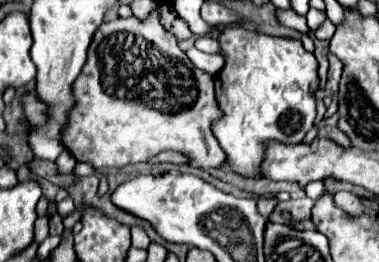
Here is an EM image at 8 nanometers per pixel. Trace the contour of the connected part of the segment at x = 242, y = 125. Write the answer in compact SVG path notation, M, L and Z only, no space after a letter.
M227 27L219 35L219 43L225 55L225 67L215 75L215 99L223 117L213 121L211 131L227 153L221 171L231 171L247 179L261 179L261 163L265 159L265 145L269 141L295 145L301 143L307 131L315 123L315 91L319 89L317 59L307 53L297 39L281 39L265 33L251 33L243 27Z

